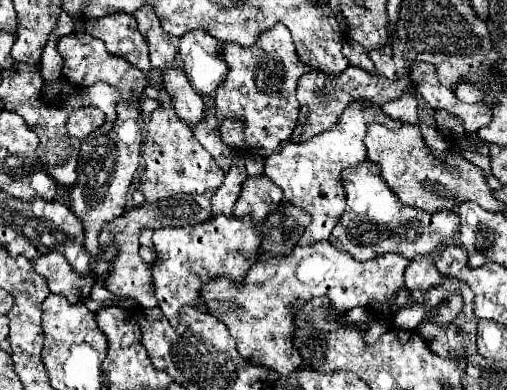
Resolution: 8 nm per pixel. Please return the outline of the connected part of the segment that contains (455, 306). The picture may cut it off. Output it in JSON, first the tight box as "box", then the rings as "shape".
{"box":[435,293,463,325],"shape":[[[457,293],[451,295],[451,297],[449,297],[449,303],[445,303],[445,305],[439,307],[435,319],[437,319],[441,325],[443,325],[443,323],[445,323],[445,325],[451,323],[451,321],[457,317],[457,313],[461,311],[461,305],[463,305],[463,303],[461,303],[461,295],[457,295]]]}

